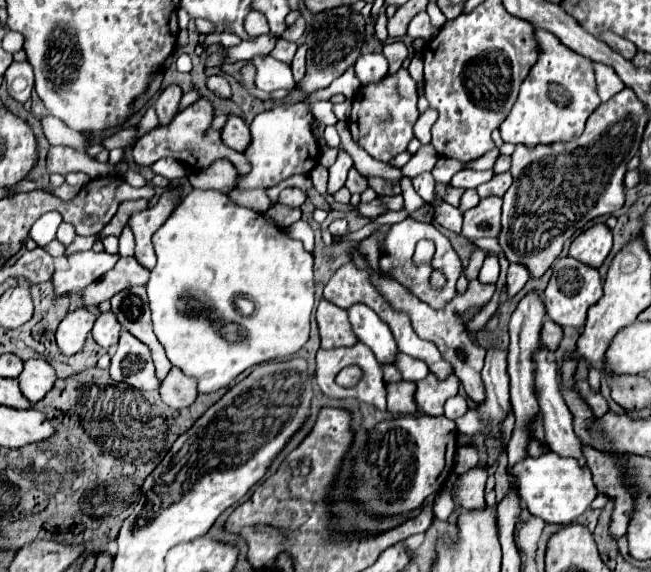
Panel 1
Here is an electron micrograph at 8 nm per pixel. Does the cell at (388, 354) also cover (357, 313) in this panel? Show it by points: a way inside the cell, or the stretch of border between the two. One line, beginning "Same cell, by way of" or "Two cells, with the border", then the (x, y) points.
Same cell, by way of (384, 340), (362, 310)

